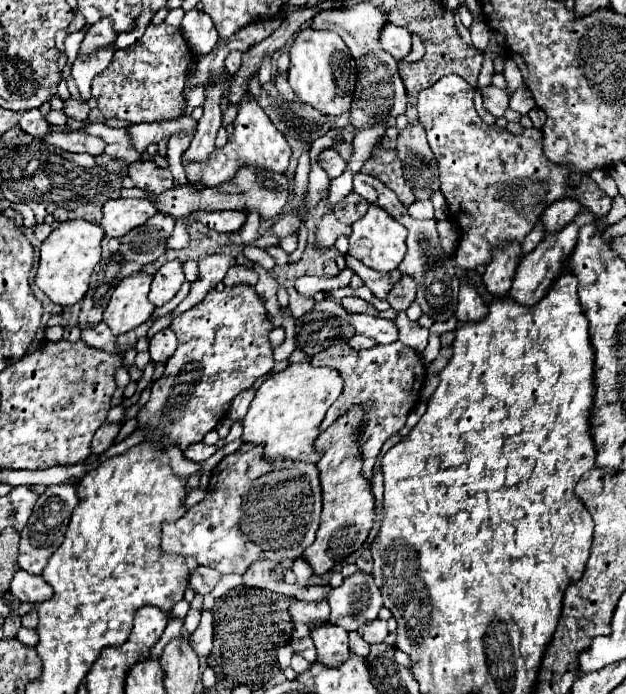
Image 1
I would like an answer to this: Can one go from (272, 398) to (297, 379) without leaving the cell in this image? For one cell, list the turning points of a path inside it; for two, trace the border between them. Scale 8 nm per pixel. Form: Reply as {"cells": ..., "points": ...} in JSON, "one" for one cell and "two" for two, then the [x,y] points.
{"cells":"one","points":[[281,390]]}

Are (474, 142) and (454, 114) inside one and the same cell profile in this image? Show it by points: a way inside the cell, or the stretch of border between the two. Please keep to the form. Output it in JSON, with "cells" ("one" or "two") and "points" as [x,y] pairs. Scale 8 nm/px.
{"cells":"one","points":[[464,127]]}

